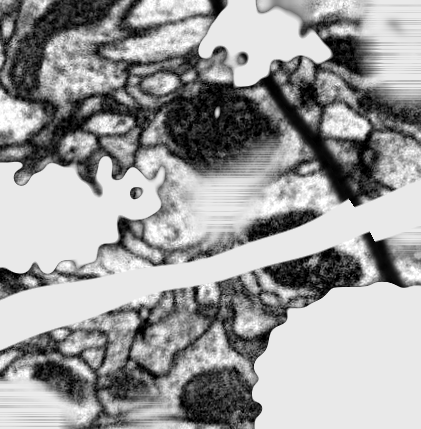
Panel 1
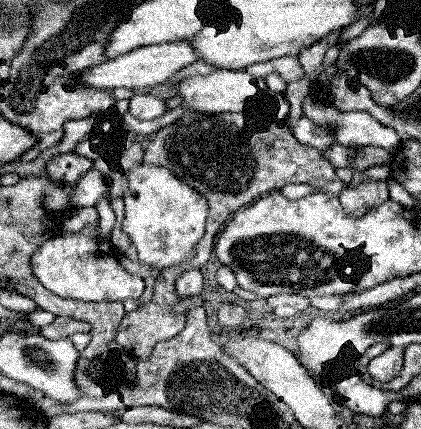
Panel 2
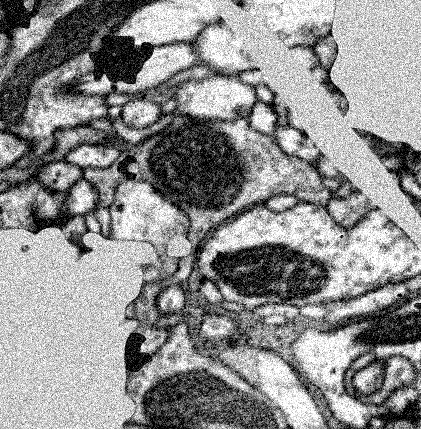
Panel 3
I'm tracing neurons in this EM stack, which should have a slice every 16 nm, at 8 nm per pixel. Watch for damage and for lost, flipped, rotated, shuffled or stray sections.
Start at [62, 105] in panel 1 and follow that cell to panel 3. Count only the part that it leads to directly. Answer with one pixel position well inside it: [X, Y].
[54, 39]

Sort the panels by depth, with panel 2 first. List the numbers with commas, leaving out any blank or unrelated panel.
2, 3, 1

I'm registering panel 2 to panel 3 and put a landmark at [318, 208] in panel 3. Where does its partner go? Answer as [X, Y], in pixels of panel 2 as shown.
[330, 198]

